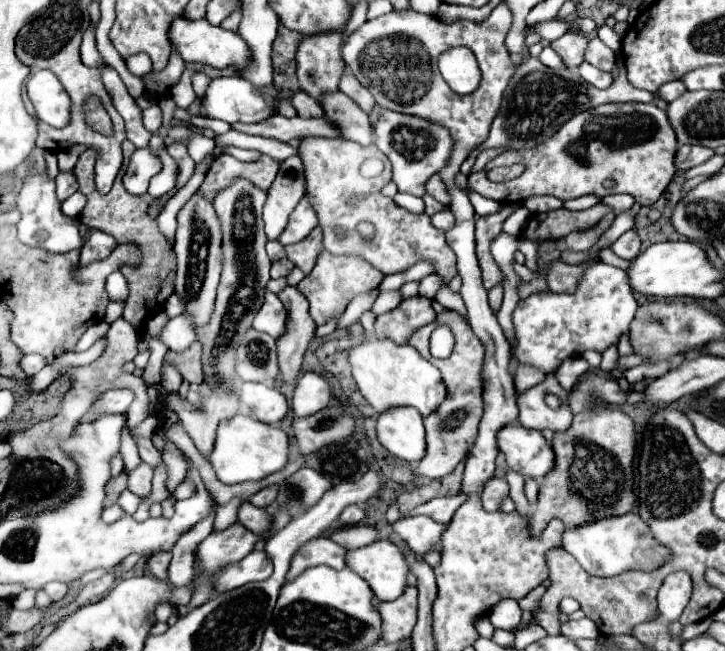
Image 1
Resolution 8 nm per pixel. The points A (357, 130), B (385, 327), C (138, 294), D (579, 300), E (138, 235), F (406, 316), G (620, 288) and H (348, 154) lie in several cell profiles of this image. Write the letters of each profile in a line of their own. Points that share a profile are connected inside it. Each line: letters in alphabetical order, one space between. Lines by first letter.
A
B F
C E
D G
H

